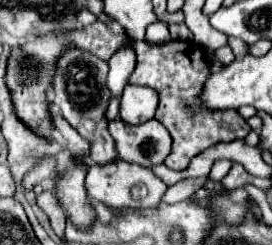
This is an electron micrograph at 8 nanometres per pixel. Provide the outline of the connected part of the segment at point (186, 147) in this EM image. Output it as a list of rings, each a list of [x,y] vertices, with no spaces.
[[[147,41],[133,43],[137,53],[137,67],[131,75],[131,83],[135,85],[151,85],[159,93],[159,107],[155,119],[159,119],[173,137],[173,151],[165,159],[165,165],[175,171],[183,171],[191,157],[199,151],[213,147],[217,143],[227,143],[235,139],[247,137],[251,127],[245,119],[233,109],[205,109],[201,101],[201,93],[205,89],[205,81],[211,75],[207,55],[201,47],[189,41],[169,41],[161,45],[153,45]]]

